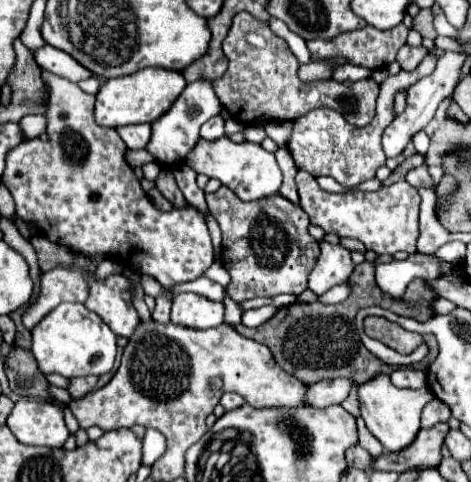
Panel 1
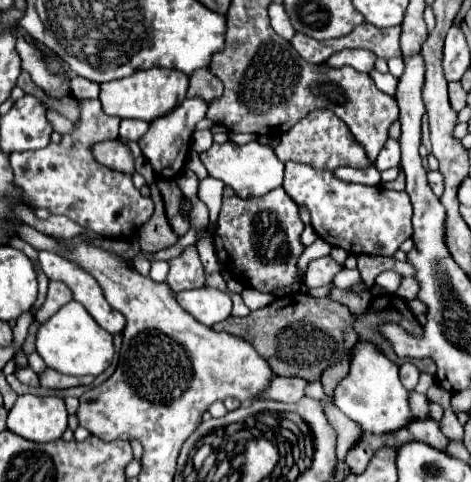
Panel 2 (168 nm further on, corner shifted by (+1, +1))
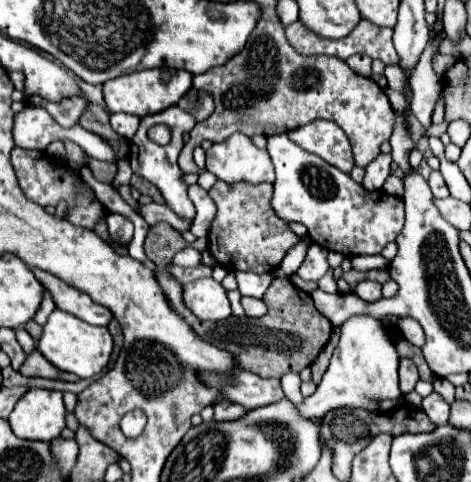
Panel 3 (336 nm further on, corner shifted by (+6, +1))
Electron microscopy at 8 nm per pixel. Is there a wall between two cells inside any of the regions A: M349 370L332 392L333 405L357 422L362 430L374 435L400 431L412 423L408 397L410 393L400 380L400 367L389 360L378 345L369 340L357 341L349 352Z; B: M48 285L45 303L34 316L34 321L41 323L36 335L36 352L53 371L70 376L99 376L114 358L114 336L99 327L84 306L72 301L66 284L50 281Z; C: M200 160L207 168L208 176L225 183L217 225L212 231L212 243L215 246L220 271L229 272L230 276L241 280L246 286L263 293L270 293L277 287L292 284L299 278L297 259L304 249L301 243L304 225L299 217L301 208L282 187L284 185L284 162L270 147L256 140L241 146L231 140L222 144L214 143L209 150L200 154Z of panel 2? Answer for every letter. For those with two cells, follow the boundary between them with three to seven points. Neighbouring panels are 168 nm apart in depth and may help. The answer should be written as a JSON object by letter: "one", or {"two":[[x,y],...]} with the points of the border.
{"A":"one","B":{"two":[[72,301],[61,306],[41,325]]},"C":{"two":[[225,185],[228,185],[240,197],[244,198],[260,195],[274,187],[281,187]]}}

